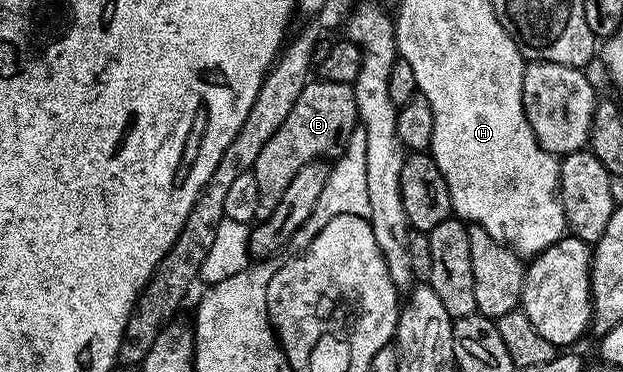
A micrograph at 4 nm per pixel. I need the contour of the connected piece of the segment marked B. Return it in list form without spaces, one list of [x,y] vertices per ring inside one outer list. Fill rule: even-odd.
[[[316,78],[308,81],[305,89],[301,89],[301,97],[285,117],[285,122],[269,141],[265,141],[265,149],[257,157],[254,173],[257,177],[257,213],[256,220],[269,217],[273,209],[277,209],[277,201],[285,194],[289,181],[297,174],[301,165],[316,161],[331,161],[342,155],[351,134],[357,130],[359,110],[355,100],[355,89],[352,84],[338,83],[328,79]]]

